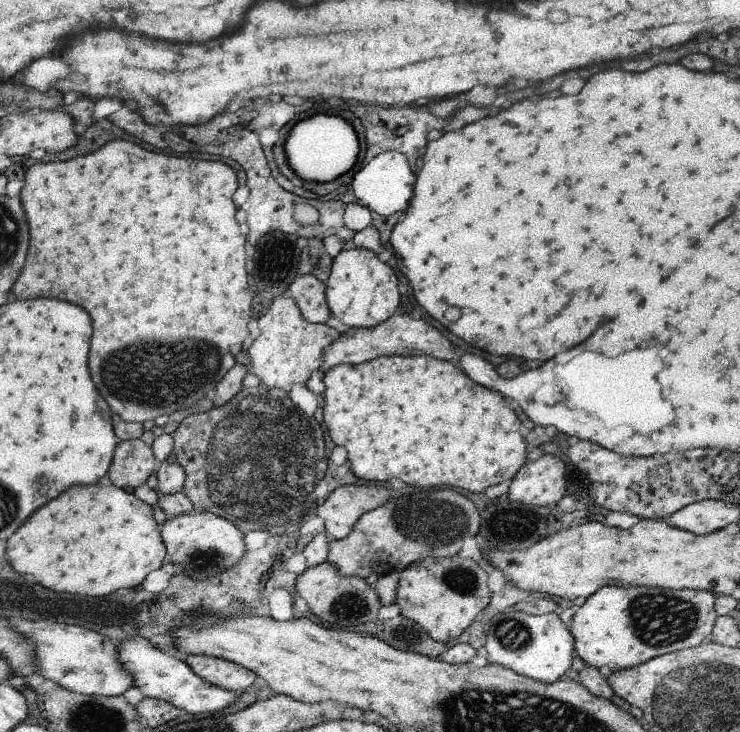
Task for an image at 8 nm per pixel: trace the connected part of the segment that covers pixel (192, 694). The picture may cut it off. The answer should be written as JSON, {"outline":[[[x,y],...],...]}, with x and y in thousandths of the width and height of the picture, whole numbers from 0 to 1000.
{"outline":[[[196,872],[166,874],[166,877],[158,880],[158,885],[161,885],[164,907],[169,910],[169,915],[174,921],[180,921],[182,940],[188,940],[196,954],[212,954],[212,956],[231,959],[236,967],[250,970],[253,975],[291,978],[291,975],[299,975],[307,964],[318,962],[320,954],[326,951],[320,945],[309,945],[304,940],[296,940],[296,937],[288,937],[288,934],[277,932],[245,899],[228,896],[220,888],[212,888]]]}

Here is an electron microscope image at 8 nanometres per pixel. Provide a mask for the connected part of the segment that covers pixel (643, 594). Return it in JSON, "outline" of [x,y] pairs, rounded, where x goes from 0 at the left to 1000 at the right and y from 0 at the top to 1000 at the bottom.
{"outline":[[[877,801],[809,803],[788,822],[788,828],[772,844],[769,866],[777,874],[777,893],[791,907],[796,907],[796,913],[820,910],[826,918],[831,918],[831,915],[847,915],[864,910],[874,902],[899,893],[939,885],[950,880],[950,874],[958,874],[958,866],[969,847],[966,820],[969,817],[961,809],[947,809],[947,806],[899,806],[899,803],[877,803]]]}

